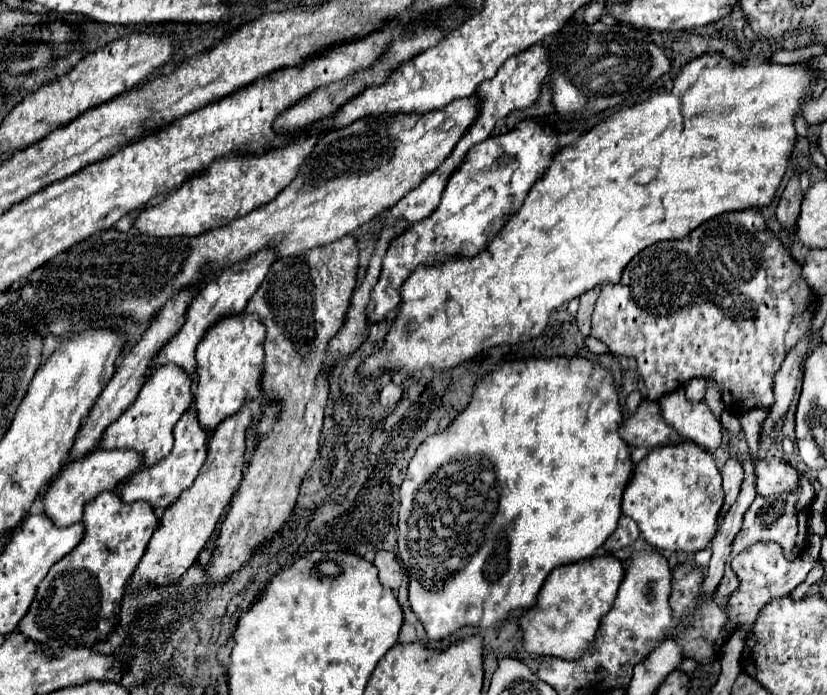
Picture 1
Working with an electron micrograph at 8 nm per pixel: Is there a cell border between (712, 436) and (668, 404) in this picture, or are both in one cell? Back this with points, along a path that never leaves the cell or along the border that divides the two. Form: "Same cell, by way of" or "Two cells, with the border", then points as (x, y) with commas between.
Same cell, by way of (683, 431)

